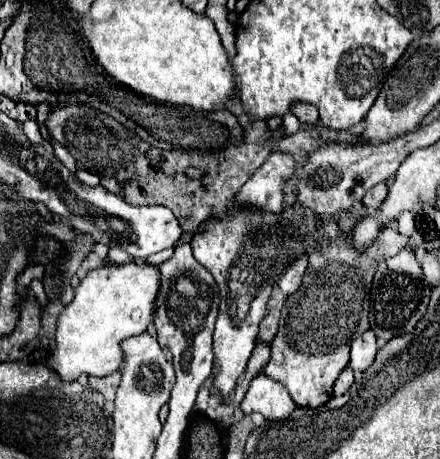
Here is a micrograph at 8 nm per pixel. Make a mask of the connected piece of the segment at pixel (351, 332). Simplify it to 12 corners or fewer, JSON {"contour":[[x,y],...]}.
{"contour":[[411,238],[309,254],[265,374],[317,408],[369,330],[381,260]]}

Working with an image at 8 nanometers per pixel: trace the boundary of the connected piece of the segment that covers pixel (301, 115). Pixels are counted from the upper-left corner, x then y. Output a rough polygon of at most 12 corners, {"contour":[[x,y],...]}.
{"contour":[[297,102],[291,112],[301,124],[317,124],[319,112],[311,104]]}

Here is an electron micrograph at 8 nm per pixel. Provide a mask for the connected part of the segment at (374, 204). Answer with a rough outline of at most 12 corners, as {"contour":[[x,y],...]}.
{"contour":[[387,184],[373,186],[363,196],[365,208],[375,210],[387,196]]}

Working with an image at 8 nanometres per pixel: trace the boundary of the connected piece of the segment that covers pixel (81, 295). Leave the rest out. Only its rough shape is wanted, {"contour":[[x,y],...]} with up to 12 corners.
{"contour":[[103,264],[57,320],[51,368],[109,376],[153,324],[159,266]]}

